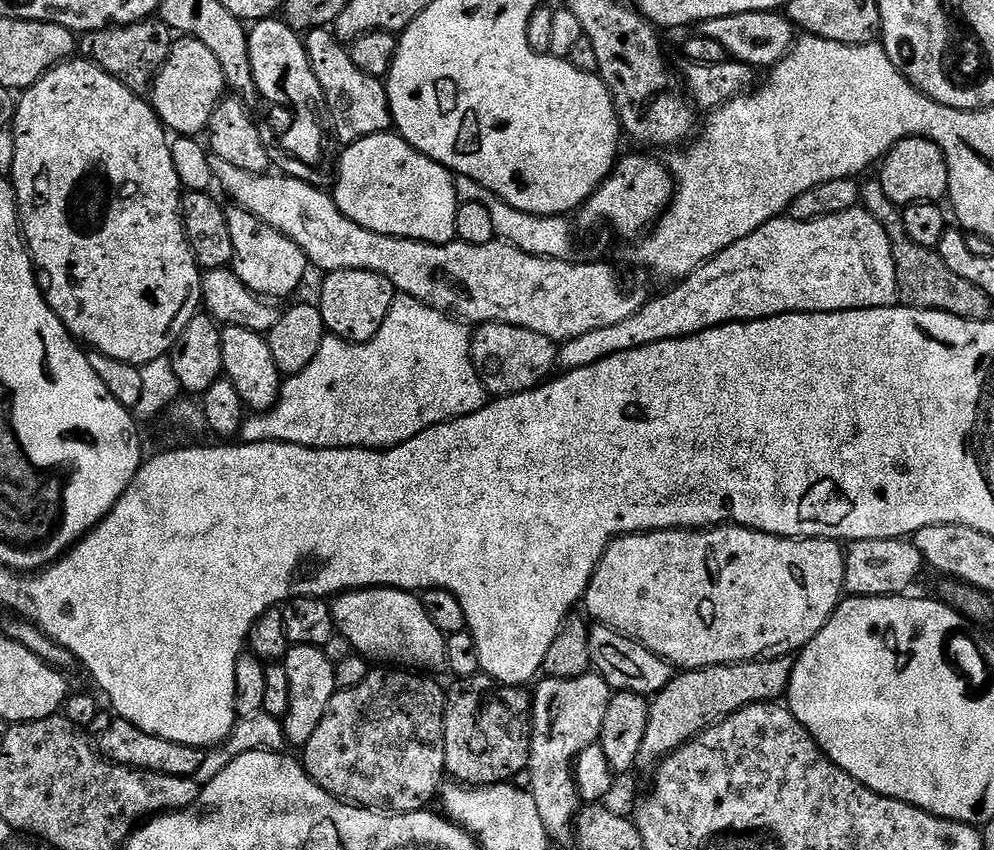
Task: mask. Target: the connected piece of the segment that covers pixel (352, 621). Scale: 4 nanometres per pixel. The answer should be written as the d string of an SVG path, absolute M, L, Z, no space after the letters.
M357 588L345 592L331 601L332 617L339 636L350 642L353 653L369 662L377 660L380 664L396 664L397 669L411 670L417 674L436 674L448 667L448 637L426 614L424 601L415 591L402 588Z

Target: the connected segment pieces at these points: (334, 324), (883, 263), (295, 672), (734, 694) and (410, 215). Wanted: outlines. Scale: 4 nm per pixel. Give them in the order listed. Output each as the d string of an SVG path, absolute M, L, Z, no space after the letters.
M342 270L323 277L318 307L325 329L348 344L365 344L378 334L380 324L390 314L390 306L398 295L395 286L377 272Z
M857 206L834 216L820 216L816 220L793 220L791 218L777 218L766 222L757 232L751 232L745 240L739 242L732 248L727 248L724 252L719 252L708 263L697 268L695 273L683 282L677 283L673 292L668 292L665 296L660 296L657 300L652 300L648 305L641 307L626 322L618 322L618 326L606 326L602 330L592 330L590 334L584 334L574 340L565 340L558 348L558 364L564 372L573 372L579 368L590 366L602 358L610 358L619 352L641 348L654 342L663 340L681 340L683 336L697 336L700 332L705 332L708 328L716 328L720 324L739 324L746 320L765 320L771 316L781 316L787 312L849 312L859 308L891 308L897 303L898 293L896 291L896 267L894 266L894 254L892 253L892 243L882 230L880 223L864 211L863 207Z
M301 644L291 645L282 663L286 678L290 678L290 710L282 721L284 734L292 748L294 746L296 750L303 750L314 738L314 730L318 730L318 722L322 722L326 706L330 706L338 691L336 666L330 662L330 658L326 658L323 648Z
M788 658L749 660L746 664L719 664L713 668L684 670L651 701L651 720L646 726L639 763L659 765L695 736L751 704L776 702L787 693L793 661Z
M395 131L367 136L339 153L334 199L350 222L358 222L374 234L421 240L424 244L450 244L456 240L458 203L453 173L414 150Z

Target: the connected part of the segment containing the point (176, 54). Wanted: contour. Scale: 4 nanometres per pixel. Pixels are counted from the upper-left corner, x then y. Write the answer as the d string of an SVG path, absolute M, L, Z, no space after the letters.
M180 38L173 43L172 53L168 55L168 61L164 63L150 89L150 103L156 112L156 116L165 129L177 137L190 136L196 138L207 133L214 110L220 105L220 101L225 99L225 96L226 81L222 74L222 65L218 63L218 58L214 58L214 53L207 46L202 46L202 42L191 38Z

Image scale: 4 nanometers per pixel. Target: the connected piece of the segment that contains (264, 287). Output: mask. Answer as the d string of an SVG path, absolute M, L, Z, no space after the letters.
M229 207L227 214L228 225L230 226L230 242L234 242L234 258L230 265L232 271L236 272L238 278L242 278L242 282L246 282L249 290L258 297L271 298L273 301L281 302L280 300L286 299L287 296L294 295L299 290L300 283L304 280L304 275L310 272L306 254L300 249L298 242L286 238L286 234L266 226L266 222L254 218L254 214L250 214L241 208Z

